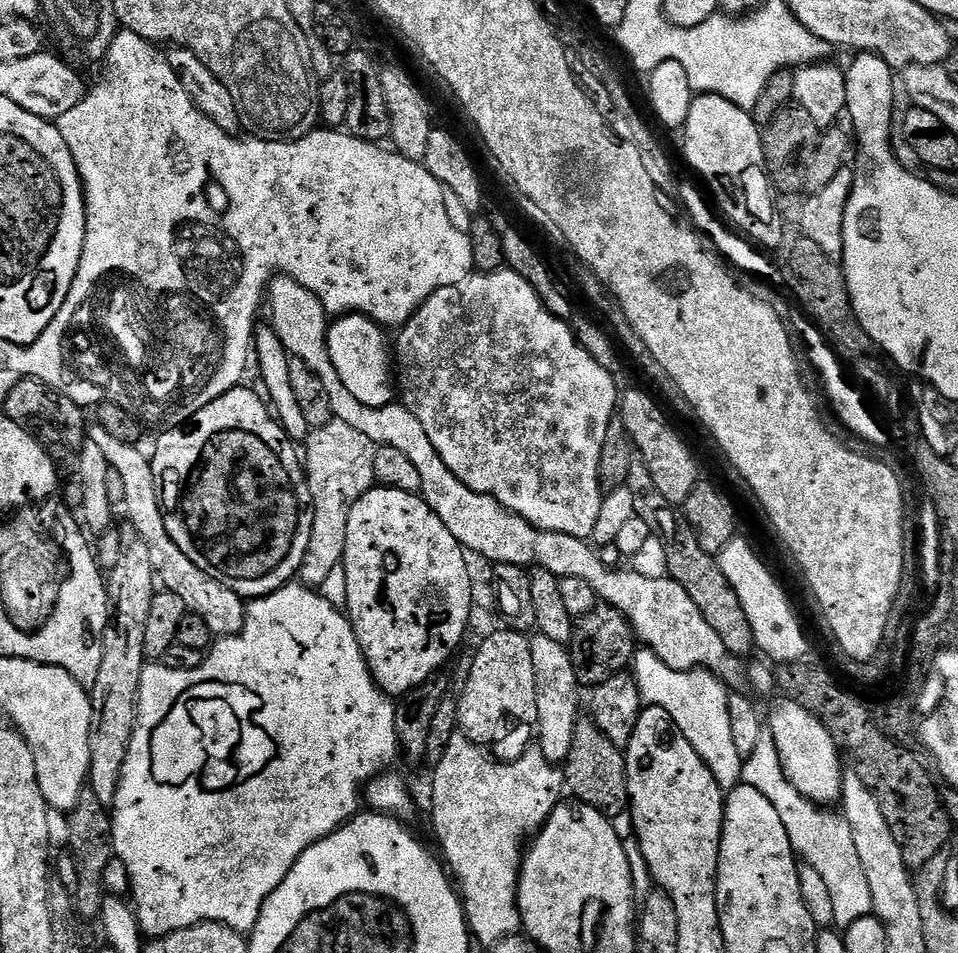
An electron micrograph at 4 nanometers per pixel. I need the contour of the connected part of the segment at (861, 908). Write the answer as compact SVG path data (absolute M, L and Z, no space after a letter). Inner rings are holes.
M810 801L806 808L802 808L802 812L775 811L773 816L779 823L779 830L785 830L793 853L810 866L816 862L816 872L822 878L830 896L834 920L843 925L845 920L869 915L873 911L874 895L855 846L851 825L841 813L830 811L832 810L814 805Z

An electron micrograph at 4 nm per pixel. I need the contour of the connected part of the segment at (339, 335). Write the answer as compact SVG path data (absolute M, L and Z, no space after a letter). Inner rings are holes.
M348 314L326 332L327 355L341 379L341 386L358 403L384 408L394 396L394 368L390 363L390 344L384 341L385 329L374 320L359 314Z

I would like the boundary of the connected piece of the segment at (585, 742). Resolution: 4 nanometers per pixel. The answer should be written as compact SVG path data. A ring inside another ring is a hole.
M588 718L577 719L573 728L570 755L559 765L564 775L563 788L575 801L595 806L611 820L628 808L627 776L623 751L608 744L603 732Z

